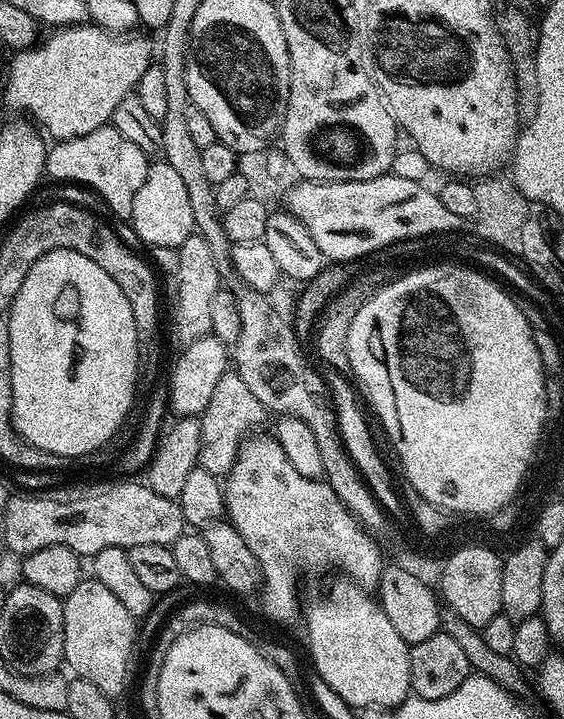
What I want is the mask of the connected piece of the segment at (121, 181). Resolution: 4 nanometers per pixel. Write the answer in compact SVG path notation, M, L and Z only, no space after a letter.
M105 126L90 130L90 134L53 143L48 148L44 170L56 180L73 180L76 184L93 188L108 203L108 208L114 215L128 218L132 214L134 194L138 194L142 182L146 182L149 163L149 153L138 150L138 146L122 138L118 130Z

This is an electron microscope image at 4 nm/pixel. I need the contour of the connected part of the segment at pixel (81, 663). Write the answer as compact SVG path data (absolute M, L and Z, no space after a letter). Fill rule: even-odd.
M91 578L81 579L69 596L63 597L64 606L64 664L76 671L86 682L94 682L102 694L119 698L128 684L128 667L132 664L132 647L136 644L137 621L126 614L122 602Z

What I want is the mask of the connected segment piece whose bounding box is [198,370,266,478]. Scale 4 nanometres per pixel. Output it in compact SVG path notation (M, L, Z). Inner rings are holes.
M229 370L218 382L214 394L210 397L210 403L198 418L202 426L199 467L210 470L210 474L215 476L227 477L234 466L241 444L249 434L259 429L256 427L263 422L264 416L266 417L266 410L262 402L254 398L254 393L246 386L246 382L242 382L242 378L235 370Z

